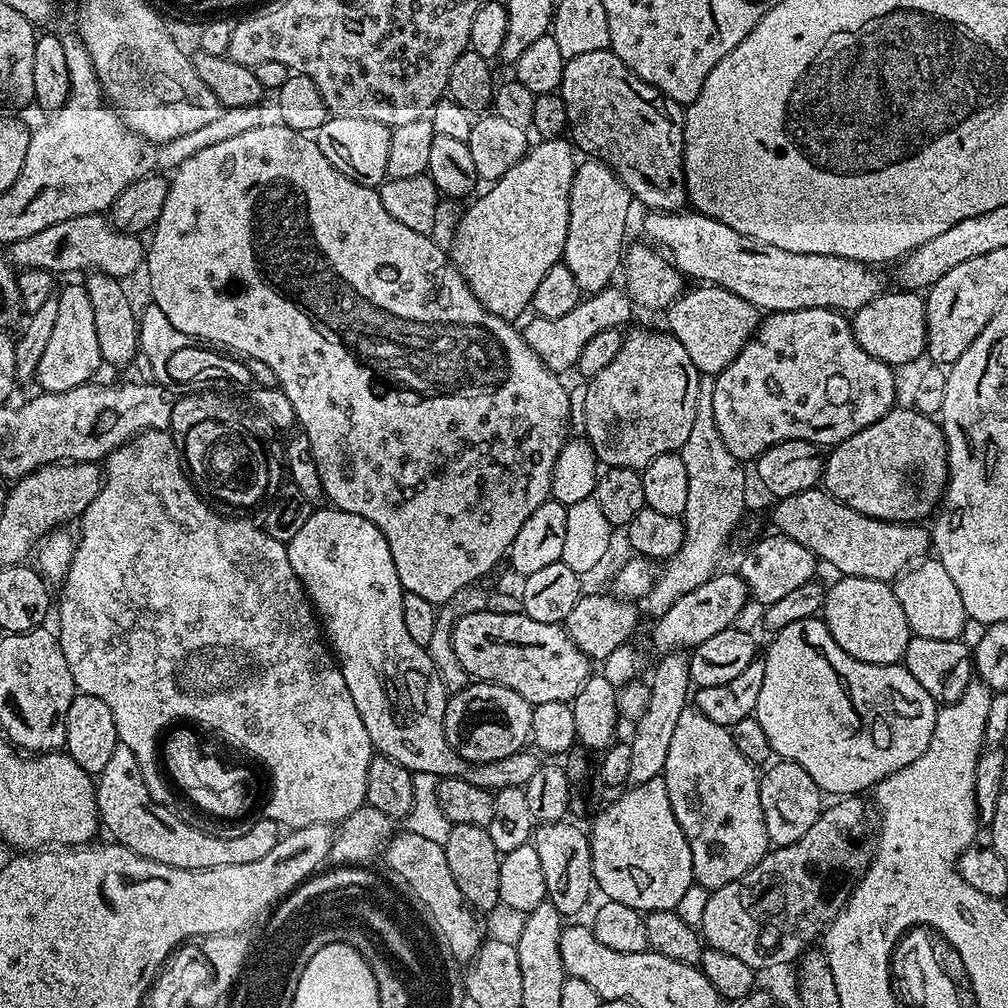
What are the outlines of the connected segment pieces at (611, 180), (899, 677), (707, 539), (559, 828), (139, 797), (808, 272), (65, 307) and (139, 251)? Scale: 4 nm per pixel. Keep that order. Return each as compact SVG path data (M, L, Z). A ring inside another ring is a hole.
M591 158L581 159L577 163L574 182L570 182L570 222L566 230L562 262L570 270L570 274L574 274L581 293L601 292L615 281L612 280L615 276L617 279L626 251L624 235L628 232L628 211L631 208L634 208L634 201L630 190L626 190L626 186L617 178L610 165Z
M819 615L791 622L770 640L768 653L762 656L766 675L754 717L762 726L771 751L781 760L802 766L821 793L829 792L832 798L864 794L867 788L875 789L882 778L910 766L930 746L938 711L936 698L926 694L926 689L903 663L871 664L850 658L834 642L834 634L830 634Z
M701 375L698 402L694 414L694 427L686 442L680 447L682 463L686 465L686 478L690 478L690 491L686 498L684 521L684 541L671 560L667 561L665 572L661 571L652 583L646 603L649 617L666 614L678 598L690 594L702 586L717 571L716 559L724 548L724 543L732 536L736 523L744 516L744 468L741 461L726 450L722 434L718 434L718 422L714 422L714 379Z
M565 818L537 824L530 843L538 850L542 874L546 877L546 900L560 911L561 917L576 918L588 904L596 888L592 869L592 841L589 833L584 832L571 819Z
M117 743L114 755L106 761L106 767L95 777L94 783L103 831L108 831L115 843L162 866L206 870L214 866L238 866L242 862L255 862L257 858L270 854L282 835L280 825L267 818L250 825L241 836L211 836L187 824L178 813L171 812L173 809L169 805L159 804L150 798L150 790L138 766L138 758L134 758L130 746L122 743Z
M695 210L649 211L647 215L644 220L644 232L649 237L645 237L659 251L665 253L667 259L671 260L675 268L689 281L730 290L738 294L738 298L746 298L746 302L750 302L764 314L811 308L834 308L838 312L851 314L866 306L866 302L870 302L886 288L883 278L876 273L879 271L871 264L830 254L794 254L794 250L781 250L778 246L770 246L770 242L758 242L758 238L738 234L738 230L730 230L726 222L718 222Z
M83 283L68 284L58 292L58 319L54 321L54 330L38 362L35 383L40 392L65 392L74 390L74 386L82 386L93 379L96 371L102 368L100 351L98 350L98 334L94 330L94 306L90 306L90 294L85 290Z
M103 215L79 216L66 222L54 222L30 238L14 242L10 246L10 260L17 269L41 268L53 274L59 272L103 272L106 276L125 278L141 271L146 260L146 244L139 235L119 232L111 219Z

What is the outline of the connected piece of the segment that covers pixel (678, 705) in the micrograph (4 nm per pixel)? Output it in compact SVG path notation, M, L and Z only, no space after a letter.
M683 651L670 652L659 657L660 665L652 672L652 680L647 681L648 689L652 697L646 706L646 714L635 721L634 728L636 733L630 737L630 774L628 775L628 784L641 784L650 782L650 778L661 775L666 766L666 754L670 750L670 741L674 735L674 729L678 727L678 717L682 715L682 710L689 707L690 689L693 687L688 669L688 656Z

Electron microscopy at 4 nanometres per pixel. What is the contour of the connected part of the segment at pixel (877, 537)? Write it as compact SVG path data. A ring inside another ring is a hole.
M820 486L802 490L802 494L779 497L773 504L776 504L772 508L772 524L776 527L773 529L781 536L788 536L794 542L802 542L806 550L816 555L817 561L824 563L825 560L830 567L837 568L840 576L892 582L909 566L927 557L932 548L932 533L923 523L895 524L893 520L879 520L870 518L866 514L858 514L858 510L838 502Z

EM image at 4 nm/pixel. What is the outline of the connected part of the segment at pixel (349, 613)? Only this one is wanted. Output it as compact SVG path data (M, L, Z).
M335 506L327 507L317 507L286 547L290 566L294 566L294 574L308 593L327 643L340 665L342 678L346 678L346 686L354 697L354 706L358 706L358 714L362 714L362 723L366 726L366 734L370 734L373 749L413 774L425 772L438 778L463 776L465 780L474 782L474 786L489 790L523 788L530 778L534 778L542 763L535 751L510 754L510 758L502 758L498 766L473 766L452 749L450 742L446 742L444 715L450 692L427 648L418 646L406 630L406 621L402 619L405 590L400 585L398 570L382 530L358 514L344 512Z

